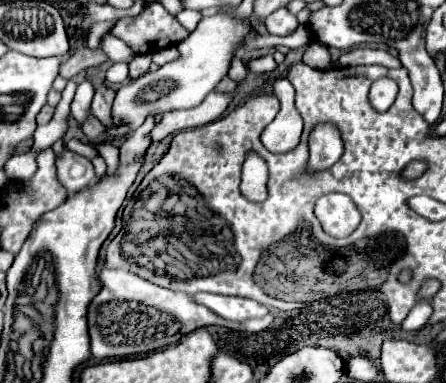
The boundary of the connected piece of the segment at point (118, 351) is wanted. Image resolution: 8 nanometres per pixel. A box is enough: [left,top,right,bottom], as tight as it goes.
[88,269,272,359]

